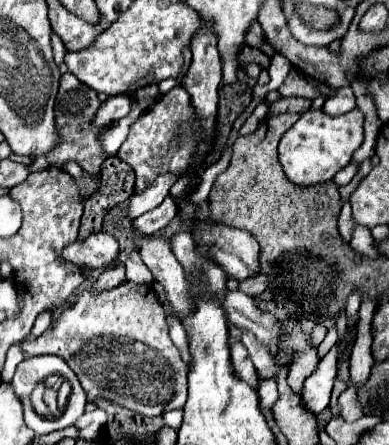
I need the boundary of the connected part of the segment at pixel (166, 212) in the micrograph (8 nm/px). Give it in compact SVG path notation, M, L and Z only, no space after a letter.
M166 197L156 209L152 209L152 211L136 217L132 221L132 225L136 225L136 229L140 229L140 233L144 233L146 237L150 237L150 235L158 233L160 229L164 229L170 223L170 219L176 215L176 211L178 211L176 203L170 197Z

